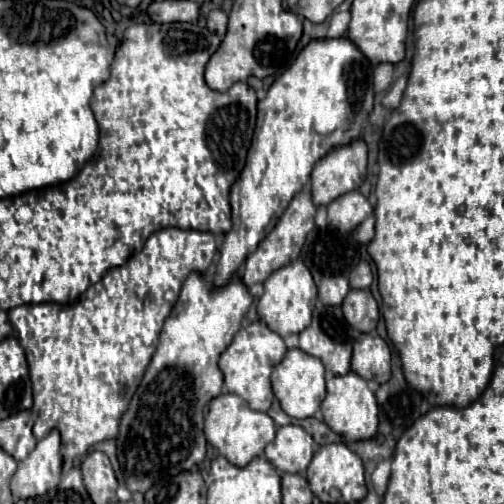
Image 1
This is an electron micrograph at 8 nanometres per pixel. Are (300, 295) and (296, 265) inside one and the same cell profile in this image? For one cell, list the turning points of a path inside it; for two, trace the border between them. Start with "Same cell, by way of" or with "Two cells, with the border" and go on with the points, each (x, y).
Same cell, by way of (294, 281)

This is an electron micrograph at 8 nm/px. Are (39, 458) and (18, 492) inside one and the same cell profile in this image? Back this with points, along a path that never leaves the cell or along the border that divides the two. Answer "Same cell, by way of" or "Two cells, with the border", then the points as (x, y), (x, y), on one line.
Same cell, by way of (31, 467), (29, 481), (19, 483)

